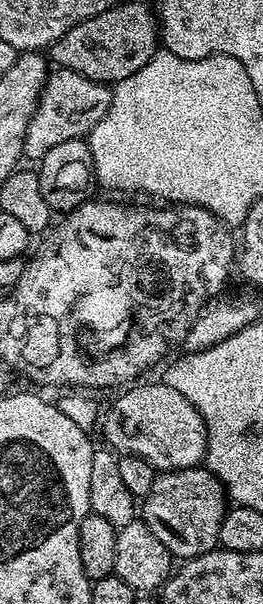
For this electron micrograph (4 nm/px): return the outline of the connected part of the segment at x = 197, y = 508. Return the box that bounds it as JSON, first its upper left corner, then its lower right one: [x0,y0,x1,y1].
[142,466,229,560]

